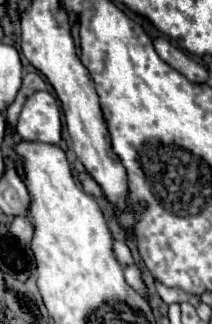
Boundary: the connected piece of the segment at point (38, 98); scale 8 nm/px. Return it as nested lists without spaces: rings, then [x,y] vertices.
[[[36,91],[30,95],[18,117],[16,133],[24,141],[40,143],[60,143],[62,139],[62,119],[56,99],[48,91]]]

